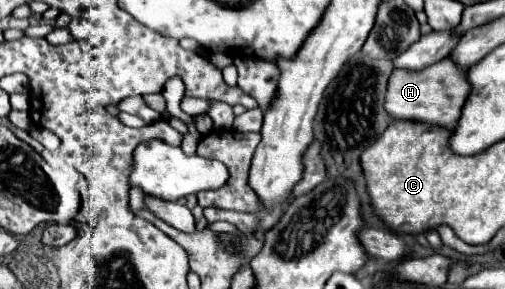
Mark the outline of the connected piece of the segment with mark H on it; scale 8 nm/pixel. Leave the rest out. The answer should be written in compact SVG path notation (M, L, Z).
M449 57L419 69L419 71L405 71L395 69L389 79L385 109L395 119L407 119L407 121L425 121L431 125L443 125L447 129L453 129L461 117L461 109L471 93L471 85L467 81L467 71L459 67Z

